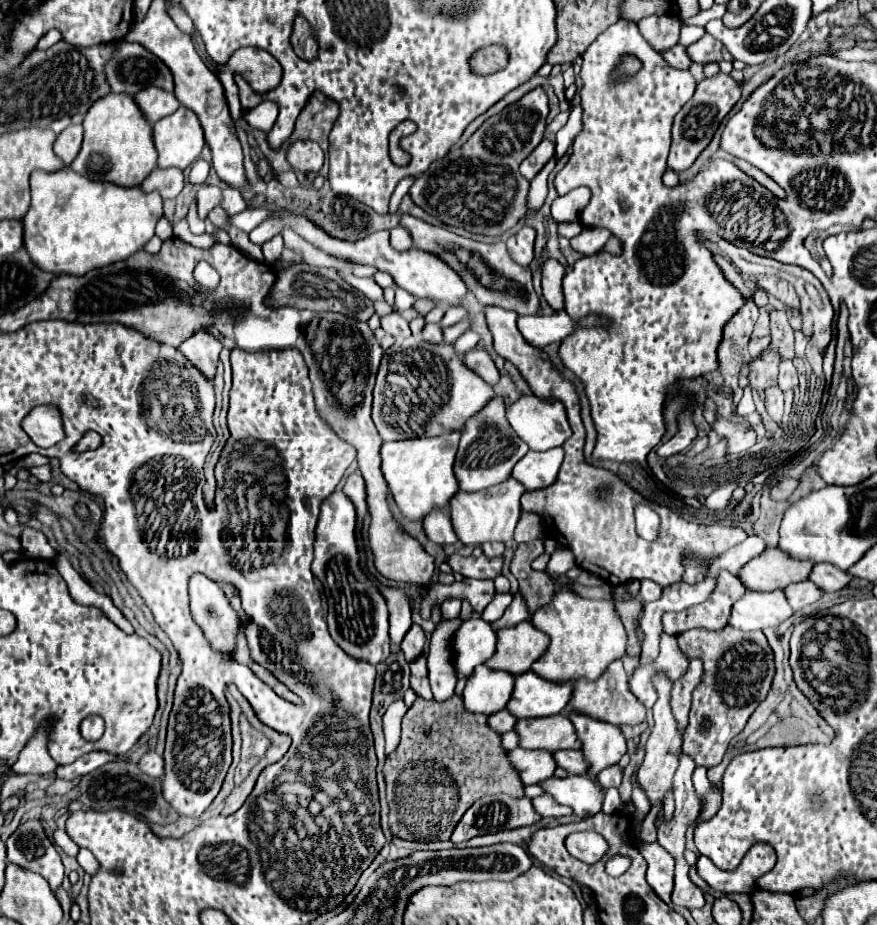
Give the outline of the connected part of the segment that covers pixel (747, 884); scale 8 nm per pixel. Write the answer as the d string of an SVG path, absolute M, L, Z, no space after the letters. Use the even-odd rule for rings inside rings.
M757 843L748 851L744 861L734 871L718 869L708 857L698 857L696 869L700 877L716 891L724 893L752 893L756 881L766 873L766 868L773 868L776 853L767 843Z

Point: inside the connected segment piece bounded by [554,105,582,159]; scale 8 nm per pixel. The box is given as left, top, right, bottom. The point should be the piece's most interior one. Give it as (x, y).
(564, 137)

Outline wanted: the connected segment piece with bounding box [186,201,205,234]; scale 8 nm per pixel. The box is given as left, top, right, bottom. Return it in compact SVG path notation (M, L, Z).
M194 201L190 205L189 211L188 211L188 214L187 214L186 218L188 220L189 227L190 227L190 230L192 231L192 233L194 233L194 234L202 234L202 233L205 232L204 221L200 221L200 219L198 219L196 201Z

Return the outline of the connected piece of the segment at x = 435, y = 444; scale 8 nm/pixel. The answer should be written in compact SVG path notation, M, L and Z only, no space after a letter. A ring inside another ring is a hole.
M452 431L440 437L414 437L382 445L382 473L394 501L408 519L422 521L432 507L448 505L452 495L458 491L458 479L452 469L458 441L460 433Z

